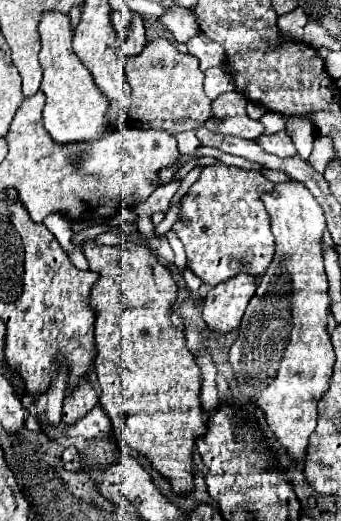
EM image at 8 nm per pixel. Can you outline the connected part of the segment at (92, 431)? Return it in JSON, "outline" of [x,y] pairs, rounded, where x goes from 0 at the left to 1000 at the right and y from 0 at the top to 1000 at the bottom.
{"outline":[[[284,777],[279,785],[267,785],[267,793],[255,800],[238,800],[220,816],[126,816],[126,827],[138,835],[161,835],[167,827],[179,827],[196,839],[249,839],[249,843],[273,843],[273,839],[314,839],[331,827],[326,804],[314,800],[314,793]]]}

